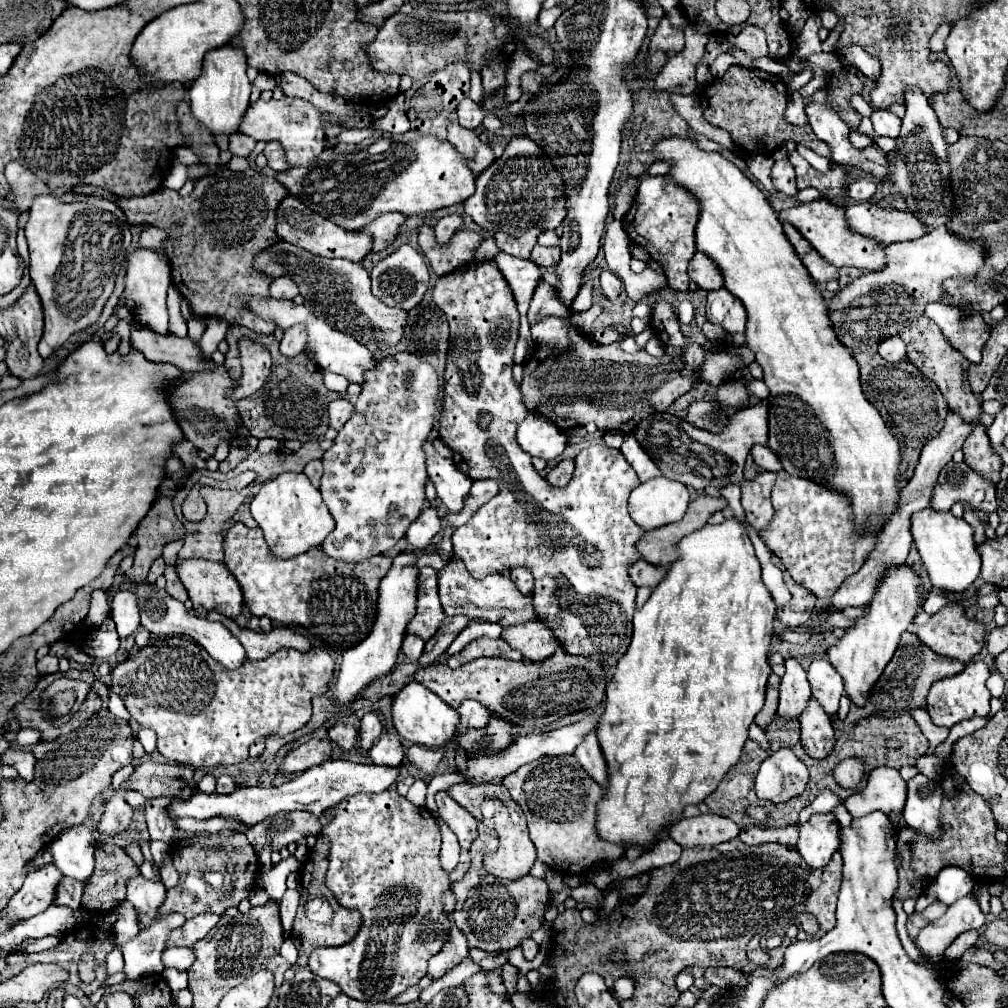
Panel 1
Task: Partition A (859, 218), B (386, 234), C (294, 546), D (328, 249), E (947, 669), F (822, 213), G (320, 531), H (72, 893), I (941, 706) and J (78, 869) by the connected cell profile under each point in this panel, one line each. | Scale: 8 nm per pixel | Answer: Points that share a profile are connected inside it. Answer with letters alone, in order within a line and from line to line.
A
B
C G
D
E
F
H
I
J

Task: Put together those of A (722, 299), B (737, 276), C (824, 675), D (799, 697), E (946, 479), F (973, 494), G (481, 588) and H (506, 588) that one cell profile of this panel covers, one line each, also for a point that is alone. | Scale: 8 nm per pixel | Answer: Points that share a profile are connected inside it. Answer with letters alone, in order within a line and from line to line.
A
B
C
D
E F
G H

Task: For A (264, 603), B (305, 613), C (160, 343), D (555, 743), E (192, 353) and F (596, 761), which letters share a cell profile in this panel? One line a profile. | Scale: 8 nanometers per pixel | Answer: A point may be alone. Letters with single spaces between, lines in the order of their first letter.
A B
C E
D
F

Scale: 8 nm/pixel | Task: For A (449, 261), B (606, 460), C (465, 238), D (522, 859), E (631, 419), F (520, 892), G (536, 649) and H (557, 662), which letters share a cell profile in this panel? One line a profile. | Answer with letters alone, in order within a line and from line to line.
A C
B
D
E
F
G
H

